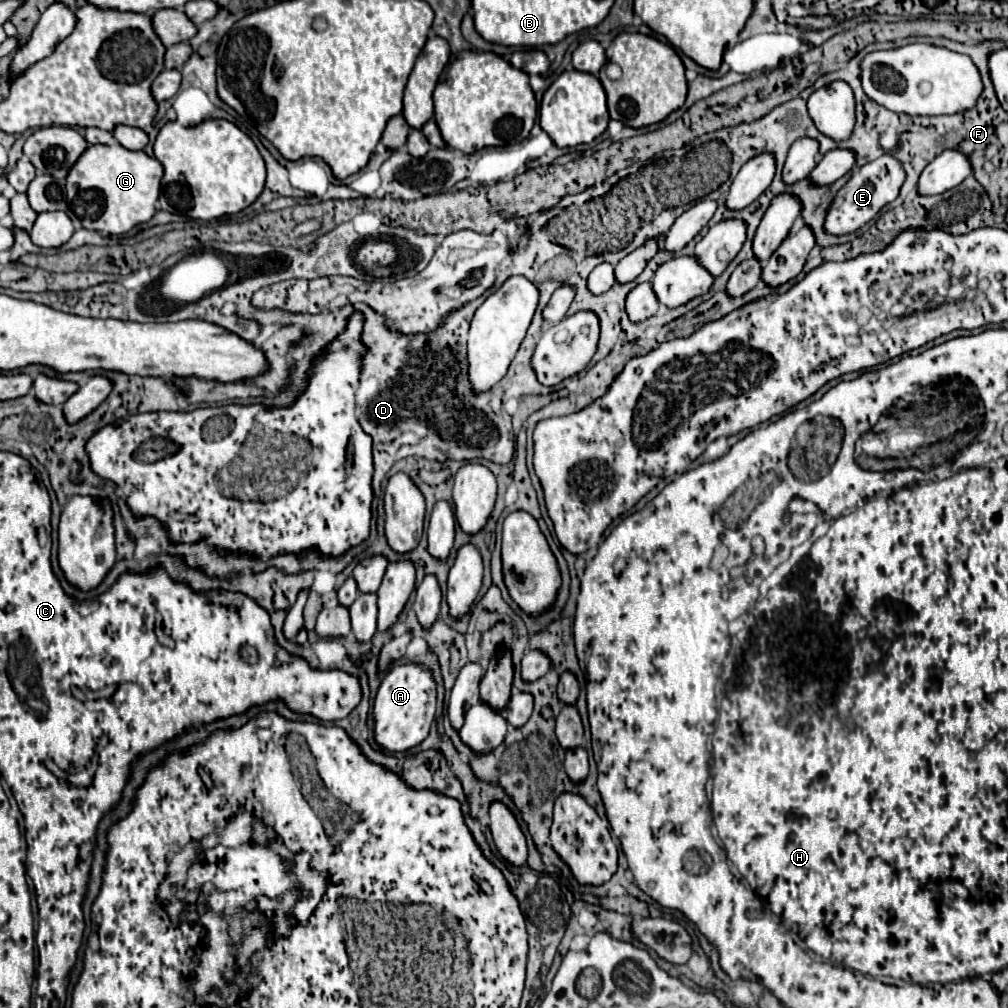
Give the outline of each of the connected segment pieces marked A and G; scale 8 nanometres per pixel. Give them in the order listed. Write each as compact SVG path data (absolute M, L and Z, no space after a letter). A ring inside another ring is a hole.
M396 664L386 674L374 698L374 740L390 752L406 752L418 746L430 732L436 712L436 684L432 674L416 664Z
M120 144L90 146L74 164L66 178L66 198L70 210L88 230L110 234L130 232L134 226L148 222L156 214L160 196L162 164L146 152L132 152Z

